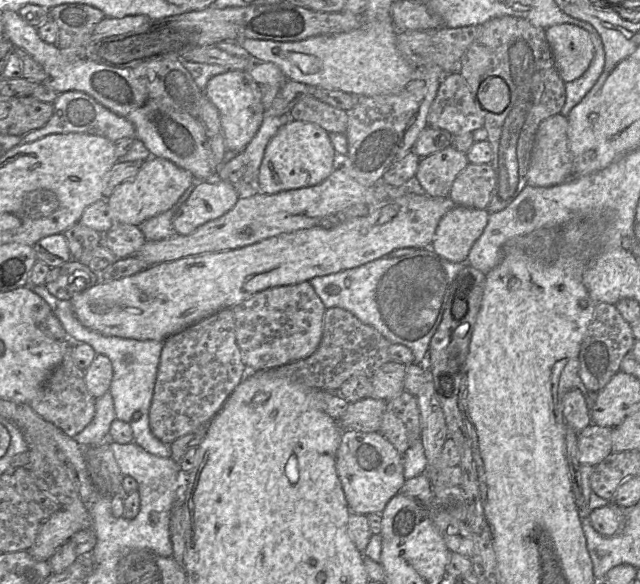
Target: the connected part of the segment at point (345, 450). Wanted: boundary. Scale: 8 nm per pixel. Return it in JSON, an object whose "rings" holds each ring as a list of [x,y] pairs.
{"rings":[[[343,430],[336,470],[351,513],[382,513],[405,483],[403,455],[380,432]]]}

